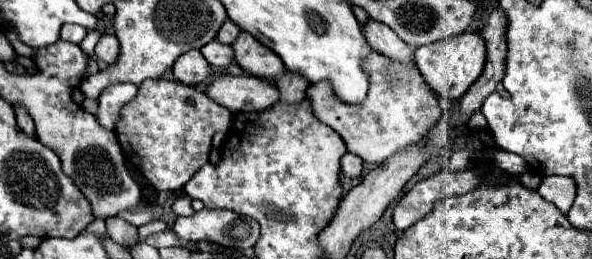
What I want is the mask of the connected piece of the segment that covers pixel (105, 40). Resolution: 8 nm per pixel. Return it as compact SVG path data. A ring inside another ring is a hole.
M105 34L99 38L97 46L95 46L95 56L97 60L101 62L107 62L107 64L115 64L117 58L119 58L119 40L111 34Z

